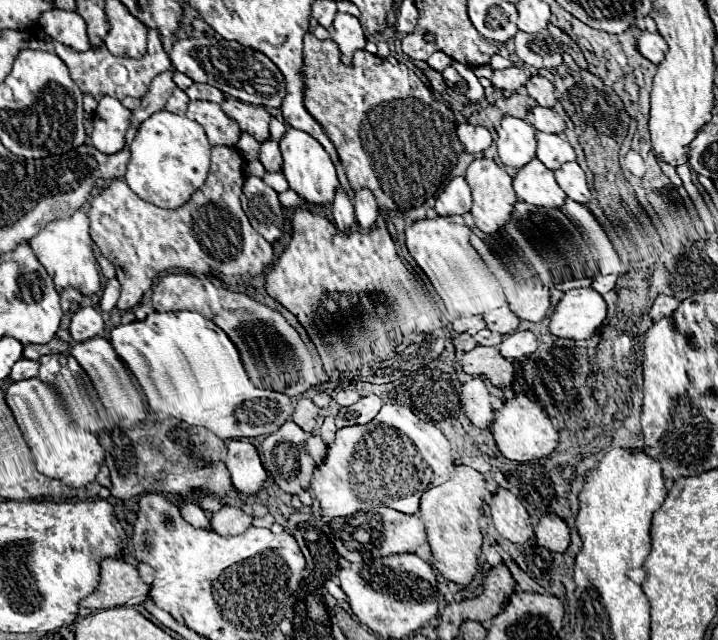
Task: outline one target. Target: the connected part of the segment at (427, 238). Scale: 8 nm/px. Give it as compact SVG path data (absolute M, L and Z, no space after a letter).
M461 215L421 219L405 227L405 237L407 237L405 243L411 257L429 277L435 291L443 299L447 311L461 317L485 313L507 303L503 295L503 287L499 285L495 275L487 269L479 253L471 247L469 235L471 229L465 225Z

